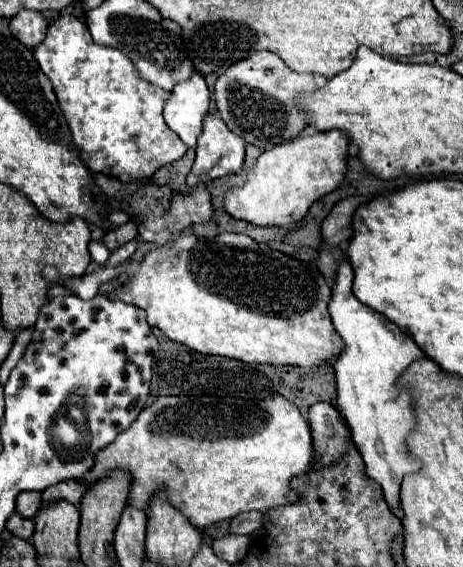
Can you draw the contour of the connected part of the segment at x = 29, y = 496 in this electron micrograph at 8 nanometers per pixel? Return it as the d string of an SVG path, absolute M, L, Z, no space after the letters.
M26 491L26 493L18 495L18 499L16 499L16 511L18 511L20 517L32 519L38 513L40 503L42 503L42 495L38 491Z

